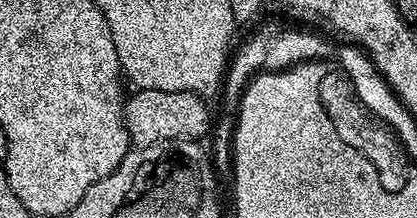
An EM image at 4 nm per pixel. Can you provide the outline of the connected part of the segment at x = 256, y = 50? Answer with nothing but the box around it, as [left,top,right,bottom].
[212,22,332,180]

